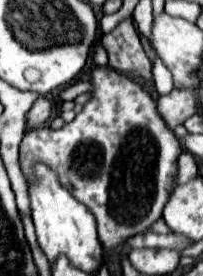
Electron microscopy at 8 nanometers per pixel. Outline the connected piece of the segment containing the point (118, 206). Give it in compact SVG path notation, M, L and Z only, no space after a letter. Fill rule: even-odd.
M97 65L91 73L91 83L95 85L93 97L71 123L63 125L59 131L51 127L41 127L37 131L31 131L31 135L23 137L19 161L21 165L31 163L31 159L43 159L51 163L51 167L59 171L61 183L95 215L103 247L113 249L121 245L123 239L127 239L127 235L147 231L147 227L161 217L169 193L175 185L177 155L183 149L175 133L165 125L165 121L157 113L151 95L137 83L113 71L109 65Z

